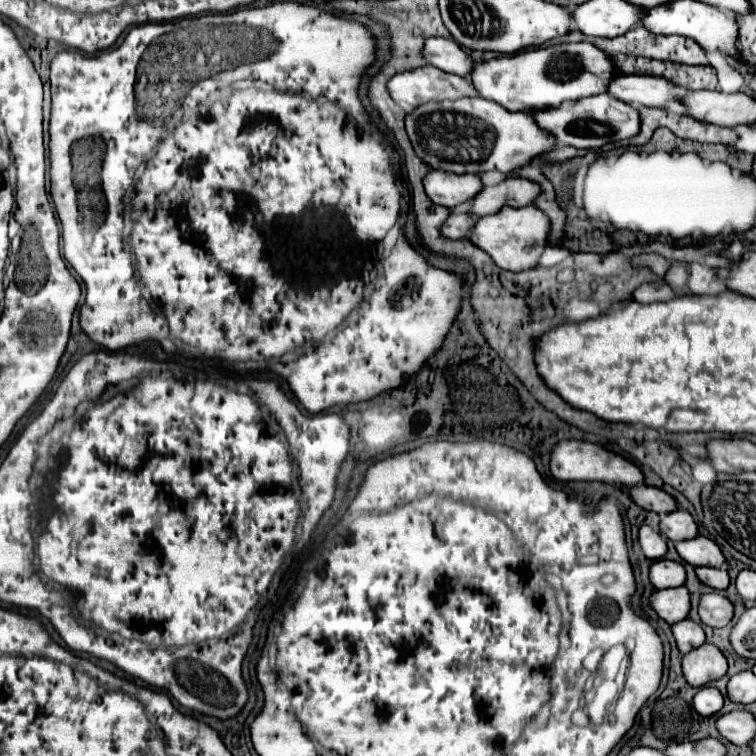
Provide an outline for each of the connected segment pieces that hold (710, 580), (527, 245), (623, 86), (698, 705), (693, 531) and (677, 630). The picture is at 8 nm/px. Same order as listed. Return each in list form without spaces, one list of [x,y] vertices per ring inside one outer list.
[[[698,566],[696,576],[702,580],[702,584],[714,588],[714,590],[726,590],[728,588],[728,572],[724,568],[706,568]]]
[[[532,204],[524,208],[506,206],[492,216],[480,218],[470,232],[470,242],[476,244],[480,250],[484,250],[498,268],[510,270],[510,272],[522,272],[536,264],[538,256],[546,246],[548,230],[550,230],[550,220],[536,206]]]
[[[620,74],[610,82],[608,94],[626,104],[642,104],[642,106],[662,108],[670,100],[680,100],[680,96],[684,94],[684,88],[672,84],[666,78]]]
[[[702,686],[692,698],[692,708],[700,716],[714,716],[722,708],[722,704],[724,704],[724,698],[714,686]]]
[[[672,510],[660,520],[660,534],[666,540],[688,540],[698,534],[698,526],[686,510]]]
[[[688,618],[672,624],[670,628],[672,628],[672,634],[676,638],[680,654],[686,654],[686,652],[690,652],[706,642],[706,636],[704,636],[704,630],[700,628],[700,624],[696,624]]]

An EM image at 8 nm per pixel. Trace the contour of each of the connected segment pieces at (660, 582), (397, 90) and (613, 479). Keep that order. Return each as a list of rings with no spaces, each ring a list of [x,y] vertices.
[[[654,560],[650,566],[650,582],[656,590],[682,586],[686,580],[686,572],[678,562],[672,560]]]
[[[422,66],[394,74],[388,82],[388,92],[404,112],[412,112],[416,106],[430,100],[458,100],[464,96],[478,96],[468,78],[464,80],[462,76],[442,72],[434,66]]]
[[[560,440],[550,454],[550,474],[560,482],[608,482],[608,484],[640,484],[642,472],[632,462],[628,462],[622,456],[616,456],[608,450],[604,450],[598,444],[582,442],[582,440]]]

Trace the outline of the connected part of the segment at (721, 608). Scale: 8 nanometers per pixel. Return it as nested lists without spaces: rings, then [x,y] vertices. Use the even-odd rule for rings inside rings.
[[[710,592],[710,594],[700,596],[698,616],[706,626],[722,628],[730,622],[732,614],[734,614],[734,608],[732,608],[730,600],[726,596],[722,596],[720,592]]]

